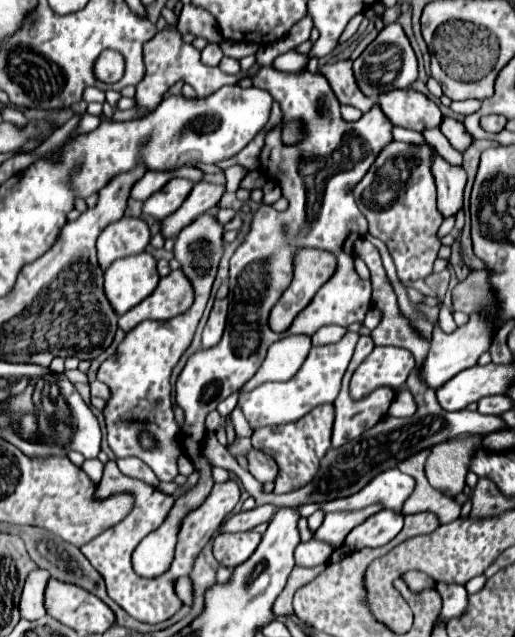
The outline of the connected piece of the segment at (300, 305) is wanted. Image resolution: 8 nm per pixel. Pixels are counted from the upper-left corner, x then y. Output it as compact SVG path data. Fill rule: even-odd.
M304 16L298 24L292 26L292 30L286 34L286 38L280 38L278 42L274 42L270 46L260 46L258 52L256 52L256 60L258 60L258 64L262 64L262 68L252 78L254 86L262 88L262 90L268 90L272 94L272 98L280 102L282 112L284 112L282 124L286 124L290 120L300 120L304 124L308 136L298 146L284 146L282 140L280 140L282 124L278 128L274 128L274 132L270 132L266 136L266 146L264 146L262 156L260 156L260 170L264 170L264 174L268 174L268 178L278 180L278 184L282 188L282 194L290 200L290 206L284 212L278 212L272 206L260 206L254 212L254 218L250 222L250 232L246 234L244 242L236 248L234 256L230 258L230 294L228 294L230 310L228 310L228 322L226 322L224 336L222 336L222 340L214 348L198 350L196 354L192 354L188 358L182 374L178 376L178 382L176 382L176 402L180 404L180 408L186 414L186 420L184 420L184 424L180 428L180 442L182 442L184 454L190 458L190 462L194 464L194 470L200 474L200 480L198 480L198 484L192 490L188 490L182 498L176 500L174 508L170 510L170 514L166 516L162 526L156 528L154 532L150 532L138 544L138 548L134 550L134 556L132 556L134 570L136 570L136 574L142 574L146 578L158 576L158 574L168 570L168 566L170 566L170 562L174 558L174 542L176 542L176 534L178 534L178 530L182 526L182 520L188 516L190 510L196 510L198 506L202 506L202 502L208 498L208 494L210 494L210 490L214 486L212 464L204 458L200 442L206 436L204 420L206 420L206 416L212 410L216 410L216 404L226 400L230 394L238 392L258 372L258 368L262 366L262 360L266 356L268 346L274 344L276 340L280 340L282 336L290 336L290 334L312 336L318 328L328 326L328 324L338 324L338 326L344 326L344 328L350 326L350 324L356 324L356 322L362 324L366 312L372 308L372 302L370 302L370 294L372 294L370 280L362 280L356 274L356 270L354 270L354 242L366 234L368 224L366 224L366 218L362 216L362 212L358 210L358 206L354 202L352 188L362 180L366 170L374 164L374 158L378 156L378 150L382 150L382 146L386 146L386 142L392 142L392 134L390 134L392 126L390 126L390 122L386 122L386 118L384 118L382 110L378 110L378 106L374 106L370 112L366 112L358 122L344 122L342 116L340 116L338 100L334 98L334 92L330 90L330 84L326 82L326 78L322 78L320 74L310 74L308 70L296 72L296 74L294 72L286 74L286 72L278 72L278 70L274 70L270 66L276 56L280 56L280 54L296 48L298 44L306 42L310 38L312 28L314 28L312 18ZM290 238L298 238L300 240L298 244L310 246L310 248L298 248L296 254L294 254L296 246L294 246L294 242ZM330 252L334 252L338 256L338 268L334 268L336 266L336 256L330 254ZM292 254L294 254L294 278L292 278L292 284L290 284L290 260L292 260ZM312 304L316 304L318 308L312 310Z

